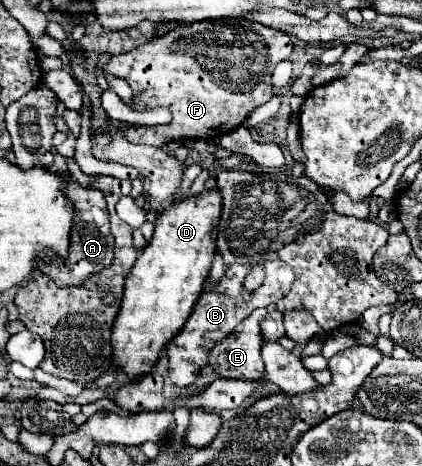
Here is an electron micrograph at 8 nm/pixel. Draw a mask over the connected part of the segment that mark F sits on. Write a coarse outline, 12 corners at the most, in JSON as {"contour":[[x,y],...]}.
{"contour":[[203,20],[111,56],[131,144],[221,138],[271,100],[285,32]]}

